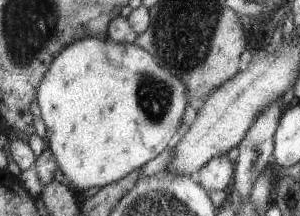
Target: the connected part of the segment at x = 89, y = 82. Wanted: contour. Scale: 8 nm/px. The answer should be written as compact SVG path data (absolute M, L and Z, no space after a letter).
M96 37L76 39L48 67L36 102L45 126L47 147L74 191L100 188L162 152L188 106L186 84L132 43Z

